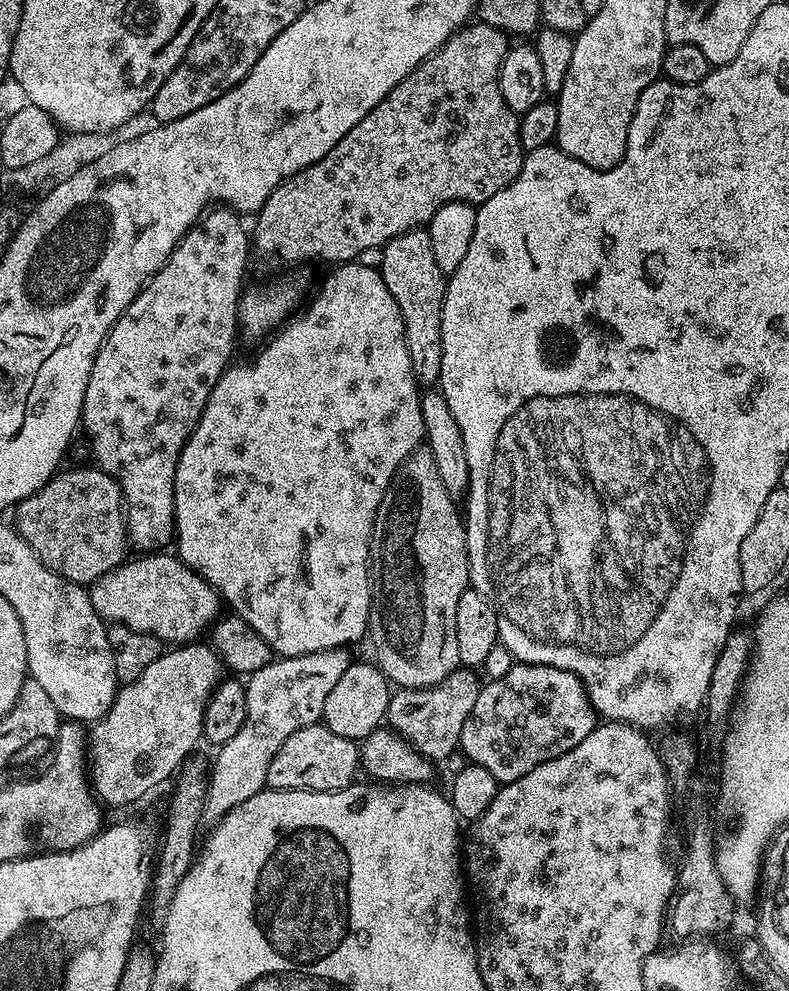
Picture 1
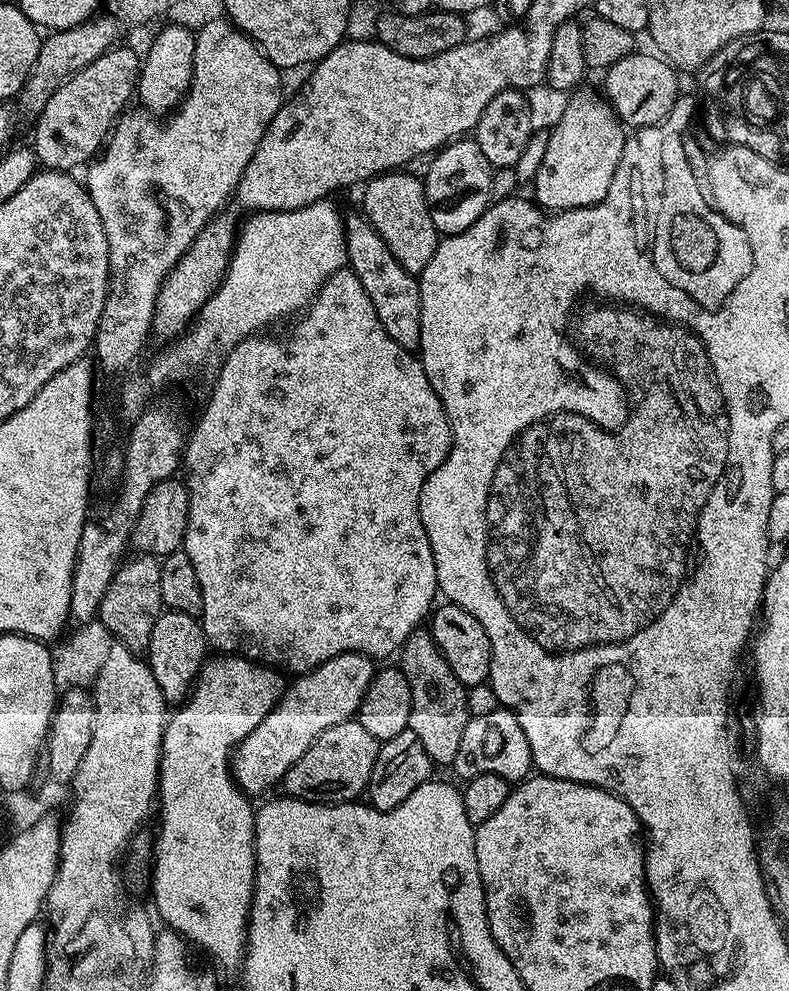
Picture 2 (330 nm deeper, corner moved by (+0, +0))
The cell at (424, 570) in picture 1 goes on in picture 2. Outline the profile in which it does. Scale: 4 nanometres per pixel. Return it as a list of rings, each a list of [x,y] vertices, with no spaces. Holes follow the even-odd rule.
[[[417,630],[410,634],[399,653],[398,667],[404,673],[406,682],[410,682],[412,709],[409,729],[416,735],[416,740],[424,747],[433,765],[451,766],[458,754],[458,745],[462,742],[462,730],[466,730],[470,719],[468,693],[464,684],[454,678],[454,670],[446,666],[446,658],[442,658],[442,650],[438,650],[428,630]]]

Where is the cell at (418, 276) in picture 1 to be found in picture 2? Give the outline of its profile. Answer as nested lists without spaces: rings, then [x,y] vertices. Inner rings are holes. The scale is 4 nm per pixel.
[[[393,170],[379,176],[373,176],[363,185],[362,191],[364,191],[362,215],[368,223],[374,226],[374,230],[380,235],[382,242],[386,242],[386,246],[390,246],[390,254],[394,254],[394,258],[398,258],[398,266],[402,266],[402,270],[413,274],[424,272],[430,258],[434,258],[438,233],[430,218],[423,179],[419,175],[411,176],[408,170]]]

